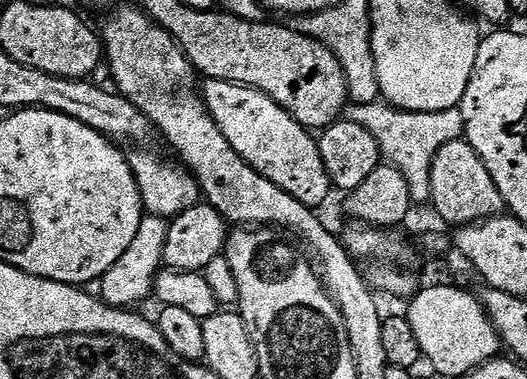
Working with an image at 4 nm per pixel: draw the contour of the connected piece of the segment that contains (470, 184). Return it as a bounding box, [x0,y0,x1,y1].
[430,140,506,227]

